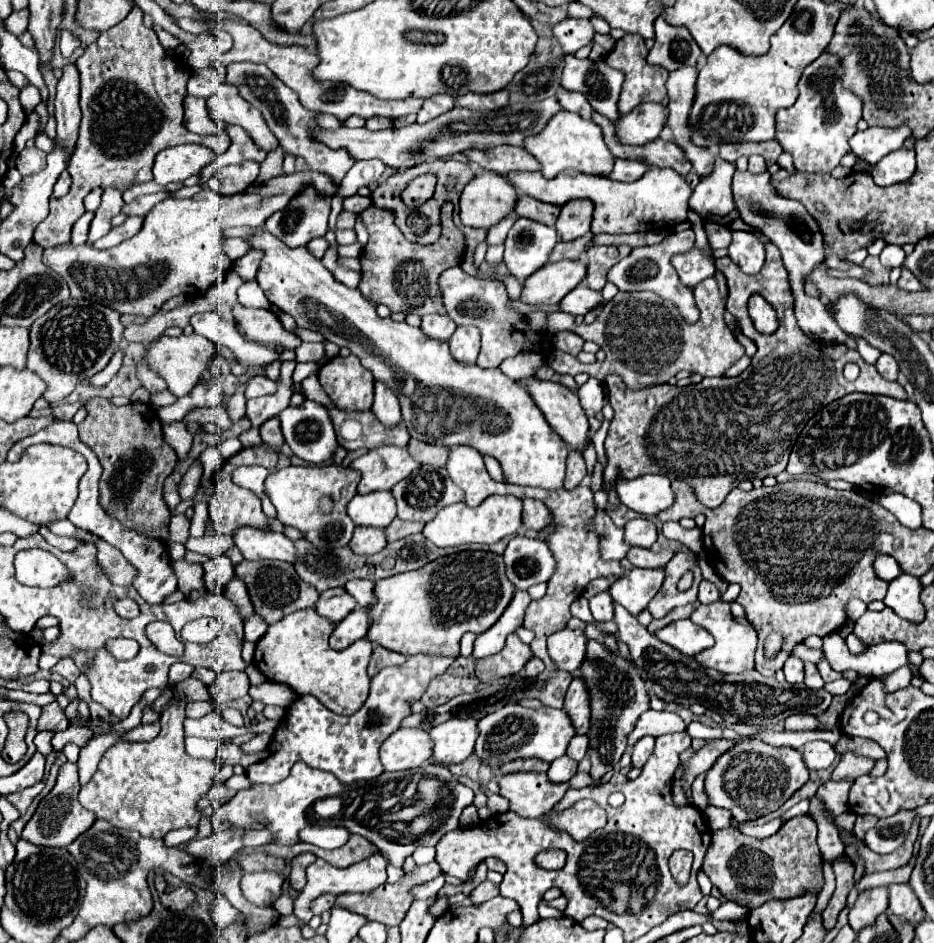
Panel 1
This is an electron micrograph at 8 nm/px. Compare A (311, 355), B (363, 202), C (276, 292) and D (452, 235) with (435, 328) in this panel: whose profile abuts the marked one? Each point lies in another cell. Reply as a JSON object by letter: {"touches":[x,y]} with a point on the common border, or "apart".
{"A":"apart","B":"apart","C":{"touches":[431,337]},"D":{"touches":[434,313]}}

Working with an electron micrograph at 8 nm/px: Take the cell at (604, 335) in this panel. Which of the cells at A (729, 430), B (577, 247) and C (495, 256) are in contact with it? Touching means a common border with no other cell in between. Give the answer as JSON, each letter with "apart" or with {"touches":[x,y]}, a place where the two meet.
{"A":{"touches":[628,387]},"B":"apart","C":"apart"}

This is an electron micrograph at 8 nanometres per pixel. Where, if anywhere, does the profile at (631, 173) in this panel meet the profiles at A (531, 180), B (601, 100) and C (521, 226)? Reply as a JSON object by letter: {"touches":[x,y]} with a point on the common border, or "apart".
{"A":{"touches":[627,181]},"B":"apart","C":"apart"}

